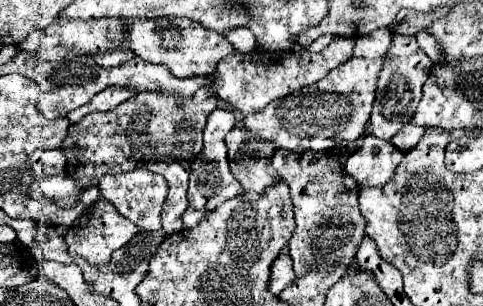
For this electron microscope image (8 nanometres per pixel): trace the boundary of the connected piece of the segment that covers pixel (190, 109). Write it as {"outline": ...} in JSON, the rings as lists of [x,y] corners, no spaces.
{"outline":[[[211,87],[199,89],[195,97],[169,97],[165,93],[137,93],[129,101],[117,105],[105,113],[89,113],[81,121],[69,127],[61,151],[67,159],[65,173],[71,175],[77,183],[79,193],[67,197],[55,197],[53,201],[59,207],[75,207],[81,199],[81,191],[89,187],[98,187],[99,180],[106,174],[120,174],[135,168],[147,169],[159,173],[169,181],[169,195],[163,205],[163,229],[167,233],[181,231],[181,215],[187,209],[187,183],[189,169],[203,145],[203,127],[207,117],[217,107],[217,99],[211,93]]]}

